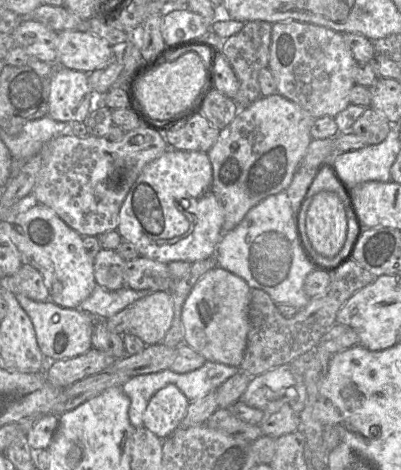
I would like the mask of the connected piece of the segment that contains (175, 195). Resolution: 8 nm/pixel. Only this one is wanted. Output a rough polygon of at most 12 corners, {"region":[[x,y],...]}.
{"region":[[169,148],[116,231],[161,263],[214,257],[224,212],[207,153]]}

